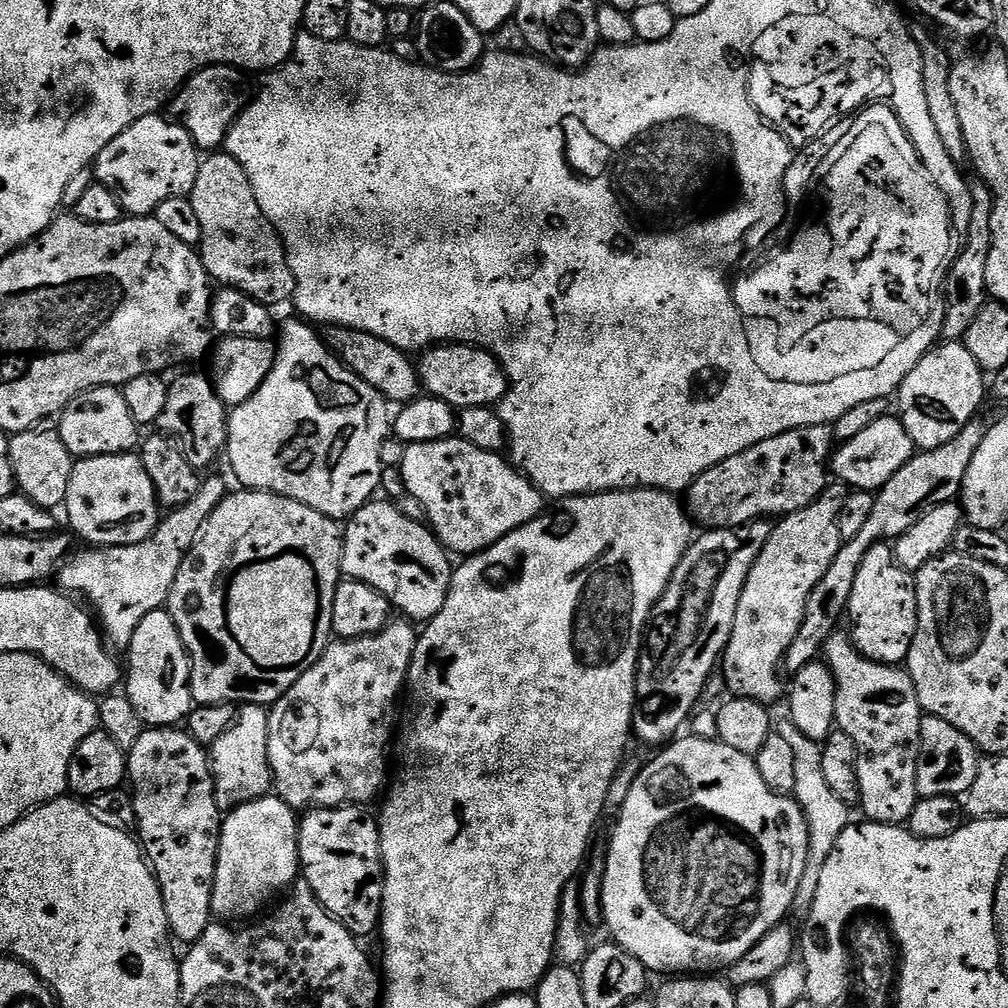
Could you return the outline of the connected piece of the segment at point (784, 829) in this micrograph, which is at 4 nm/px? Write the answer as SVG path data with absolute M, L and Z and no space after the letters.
M676 738L671 741L652 761L649 762L645 768L639 769L638 775L634 783L630 786L630 794L626 794L626 802L618 810L620 821L616 824L616 829L612 832L612 845L606 851L606 863L604 866L604 915L602 917L603 923L608 923L608 928L612 931L611 939L619 944L621 948L626 949L630 954L634 954L634 958L638 958L638 962L642 962L649 973L656 974L656 972L668 972L664 974L712 974L721 968L727 970L733 964L737 964L746 954L746 950L750 950L758 943L764 935L770 930L774 930L782 923L785 923L784 916L789 911L793 911L796 903L796 895L798 894L798 886L802 882L802 874L808 865L808 819L804 816L804 811L791 795L781 794L770 790L770 786L766 786L766 782L762 778L762 774L758 770L755 759L746 754L738 754L738 750L734 750L730 746L720 743L719 739L714 740L697 740L695 738L687 738L688 740L680 740Z

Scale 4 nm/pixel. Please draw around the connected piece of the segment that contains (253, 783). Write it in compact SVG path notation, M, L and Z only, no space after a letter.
M263 704L243 705L239 709L235 724L211 745L210 767L221 805L249 804L250 801L260 800L273 791L272 767L268 761L269 715L269 709Z

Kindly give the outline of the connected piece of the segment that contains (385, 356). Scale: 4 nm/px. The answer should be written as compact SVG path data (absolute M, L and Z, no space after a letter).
M332 326L327 332L326 343L329 349L350 371L358 374L358 378L362 378L370 386L374 386L374 390L382 393L385 400L393 405L403 406L421 395L422 383L413 361L412 364L408 361L411 360L409 353L402 352L394 345L387 344L382 338L363 330Z

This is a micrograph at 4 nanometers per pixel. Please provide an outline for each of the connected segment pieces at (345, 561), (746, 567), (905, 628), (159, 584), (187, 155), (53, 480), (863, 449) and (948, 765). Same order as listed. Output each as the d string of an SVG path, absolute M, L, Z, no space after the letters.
M381 498L373 499L371 502L363 504L354 515L347 517L346 527L343 529L344 534L344 557L340 563L343 575L350 580L360 580L364 584L368 584L374 590L378 590L386 599L388 599L389 604L392 605L393 609L397 613L400 612L401 617L407 618L409 621L417 622L416 620L424 620L423 622L435 621L436 617L441 615L444 610L444 603L446 598L450 594L450 586L452 585L452 573L454 571L454 564L451 564L448 559L450 559L449 553L446 551L443 544L436 539L436 533L432 531L431 527L427 523L421 522L419 520L411 520L406 518L406 514L402 514L402 510L395 503L387 504L386 501L380 500Z
M767 519L754 520L750 524L744 524L740 528L713 528L705 531L705 536L697 535L692 541L692 545L686 550L686 554L678 562L678 566L674 570L674 574L660 600L656 603L653 615L650 621L650 627L646 632L646 647L643 649L640 665L636 671L636 712L632 716L632 731L635 739L640 739L644 744L660 744L656 746L664 746L669 743L677 735L676 732L680 727L689 723L690 717L697 711L698 705L701 703L700 695L704 692L704 687L708 684L708 679L712 676L712 671L717 671L718 665L721 663L726 646L730 642L730 634L734 630L734 618L738 610L738 598L742 598L742 590L746 586L746 578L750 574L750 570L754 566L756 556L762 554L762 546L766 546L766 542L770 538L773 525Z
M891 543L876 544L862 558L854 586L850 594L847 623L852 623L850 635L862 655L879 664L903 665L910 654L910 646L916 637L918 606L916 582L913 573L907 572L896 560Z
M212 476L208 480L207 477L201 483L198 494L194 494L186 506L169 511L157 524L150 538L137 544L88 546L85 552L77 556L75 553L61 567L58 573L59 587L69 594L79 594L91 605L105 641L117 653L127 653L134 638L134 630L138 630L146 614L161 611L167 605L174 578L178 578L178 570L186 554L204 531L204 524L225 495L223 478Z
M153 114L134 122L102 154L94 165L94 176L118 198L129 217L150 216L162 202L175 196L187 197L198 178L201 153L192 135L175 119Z
M48 426L27 428L25 432L15 433L8 445L17 489L43 508L56 510L63 505L66 490L70 487L74 457L66 450L66 442L62 442L59 427L44 427Z
M889 414L866 426L862 434L843 441L830 457L830 472L849 489L875 493L886 486L886 482L890 482L890 478L894 478L894 474L898 474L898 470L902 470L913 455L914 445L906 426L895 415Z
M925 715L920 721L920 765L918 766L918 790L923 798L943 796L963 797L974 786L982 753L980 747L958 726L950 726L937 716Z

